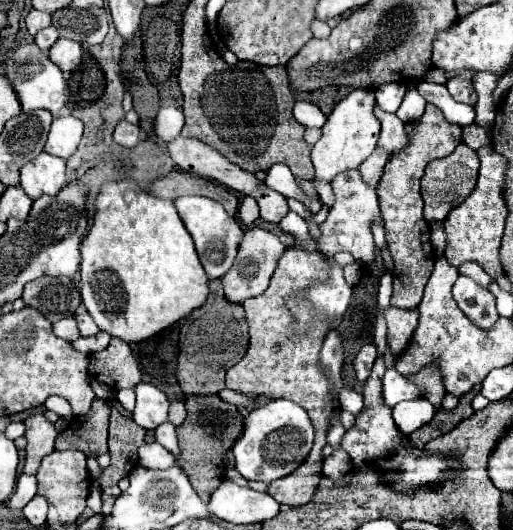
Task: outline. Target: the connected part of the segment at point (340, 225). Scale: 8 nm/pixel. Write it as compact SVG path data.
M348 170L332 178L332 188L334 188L334 208L330 210L326 222L320 226L320 238L316 240L318 250L332 258L338 252L350 252L358 262L370 264L376 258L376 246L372 238L372 220L380 212L378 208L378 196L372 186L366 186L360 178L358 170Z

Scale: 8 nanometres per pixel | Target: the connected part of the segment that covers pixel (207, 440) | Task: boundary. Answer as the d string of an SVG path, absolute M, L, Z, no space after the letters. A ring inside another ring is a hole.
M218 394L188 396L186 410L188 410L188 418L184 420L182 426L176 428L178 444L182 446L182 452L184 452L184 458L180 460L180 464L184 466L184 472L188 474L194 490L200 494L200 498L204 502L208 502L212 492L224 480L226 470L220 468L222 460L224 460L224 452L230 450L232 444L238 440L242 426L244 426L244 418L238 412L238 406L220 400ZM210 456L212 456L212 460L208 462Z

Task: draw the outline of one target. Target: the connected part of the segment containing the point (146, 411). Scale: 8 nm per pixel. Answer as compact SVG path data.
M138 384L136 386L136 408L134 408L134 420L146 428L156 430L160 424L168 420L168 398L162 390L158 390L152 384Z

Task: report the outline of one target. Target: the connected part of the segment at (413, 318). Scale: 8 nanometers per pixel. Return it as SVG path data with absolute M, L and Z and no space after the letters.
M388 306L382 312L382 316L388 324L388 348L392 352L392 358L400 358L410 346L410 340L418 326L418 318L420 318L418 308L404 310L404 308Z

